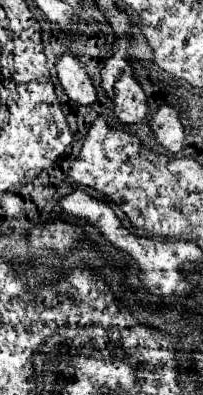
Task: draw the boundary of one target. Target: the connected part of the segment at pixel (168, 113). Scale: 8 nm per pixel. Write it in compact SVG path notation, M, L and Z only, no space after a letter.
M159 106L155 114L151 114L149 118L149 128L153 132L153 138L169 152L177 154L183 148L183 140L185 140L185 132L179 120L179 110L173 106Z

